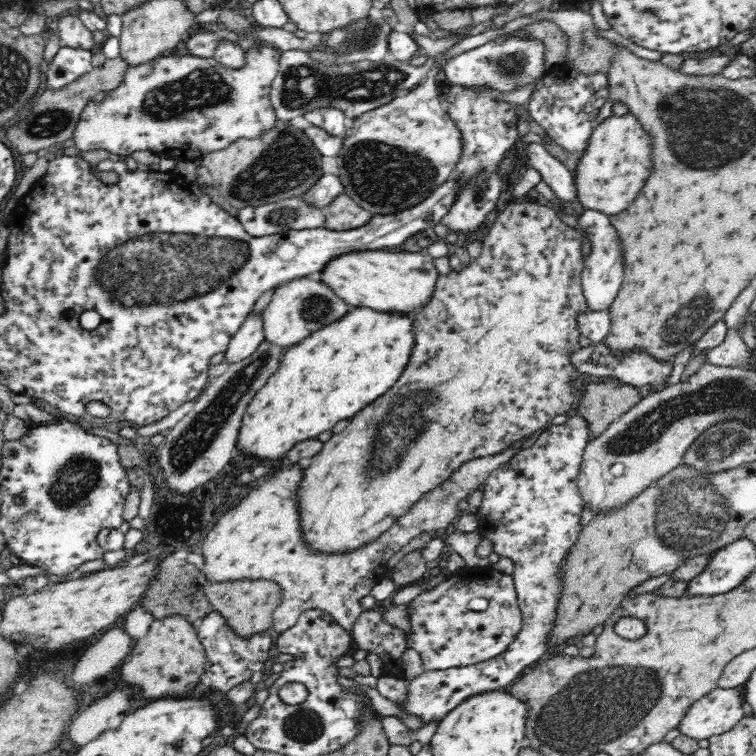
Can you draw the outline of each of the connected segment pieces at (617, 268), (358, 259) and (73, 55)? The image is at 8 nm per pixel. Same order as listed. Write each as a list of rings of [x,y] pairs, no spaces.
[[[585,210],[578,218],[580,227],[592,244],[592,252],[586,258],[581,274],[581,289],[590,311],[606,310],[614,302],[616,294],[620,290],[620,284],[622,284],[622,276],[624,276],[623,248],[620,247],[620,237],[618,237],[616,229],[612,227],[610,218],[602,212]]]
[[[356,251],[332,258],[316,277],[353,307],[368,307],[378,312],[397,312],[413,319],[414,314],[434,296],[439,278],[434,259],[426,252]]]
[[[60,47],[48,63],[46,90],[60,90],[90,72],[93,69],[92,55],[90,50],[83,48]]]

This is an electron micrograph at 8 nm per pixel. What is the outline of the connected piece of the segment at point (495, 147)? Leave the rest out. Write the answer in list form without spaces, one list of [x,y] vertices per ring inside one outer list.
[[[450,84],[446,98],[443,98],[450,119],[462,132],[462,158],[452,170],[449,178],[458,179],[462,190],[451,210],[441,220],[445,229],[461,233],[461,238],[478,233],[486,222],[488,214],[493,213],[502,192],[502,176],[497,166],[509,148],[518,140],[519,106],[498,99],[499,93],[493,90],[460,87]]]

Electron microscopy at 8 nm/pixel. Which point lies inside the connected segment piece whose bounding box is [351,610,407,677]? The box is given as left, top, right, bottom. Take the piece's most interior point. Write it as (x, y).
(370, 633)

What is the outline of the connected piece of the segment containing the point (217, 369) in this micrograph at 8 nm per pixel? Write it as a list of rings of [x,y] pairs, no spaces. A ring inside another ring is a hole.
[[[262,312],[248,315],[237,330],[237,334],[231,339],[226,352],[224,352],[224,360],[217,365],[210,364],[208,374],[210,377],[221,376],[229,364],[244,360],[247,356],[250,356],[264,340]]]

